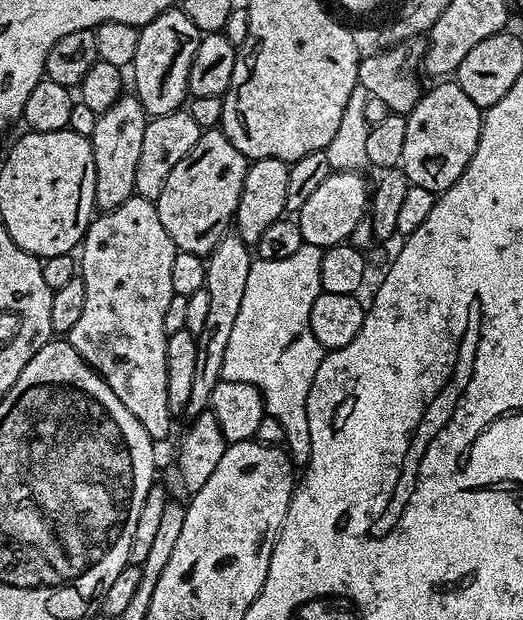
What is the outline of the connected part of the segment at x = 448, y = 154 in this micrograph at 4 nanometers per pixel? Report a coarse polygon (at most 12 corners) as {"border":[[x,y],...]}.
{"border":[[456,81],[405,120],[399,167],[414,187],[456,188],[482,108]]}

